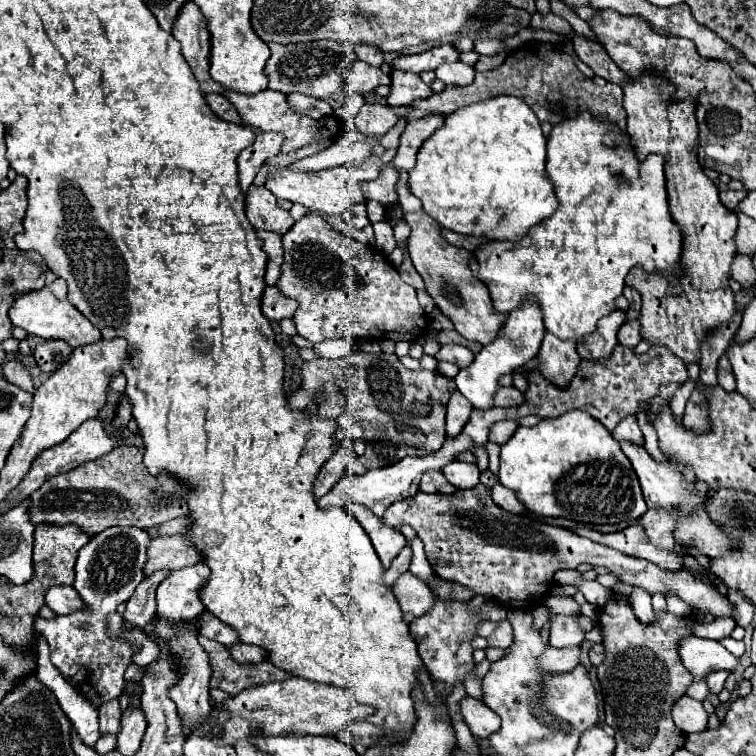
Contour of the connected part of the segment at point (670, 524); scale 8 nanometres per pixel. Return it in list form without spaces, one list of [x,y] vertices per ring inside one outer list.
[[[647,510],[641,516],[639,524],[647,532],[647,538],[651,540],[651,544],[655,544],[657,548],[671,550],[675,546],[675,540],[673,540],[675,518],[669,512],[665,512],[665,510]]]

